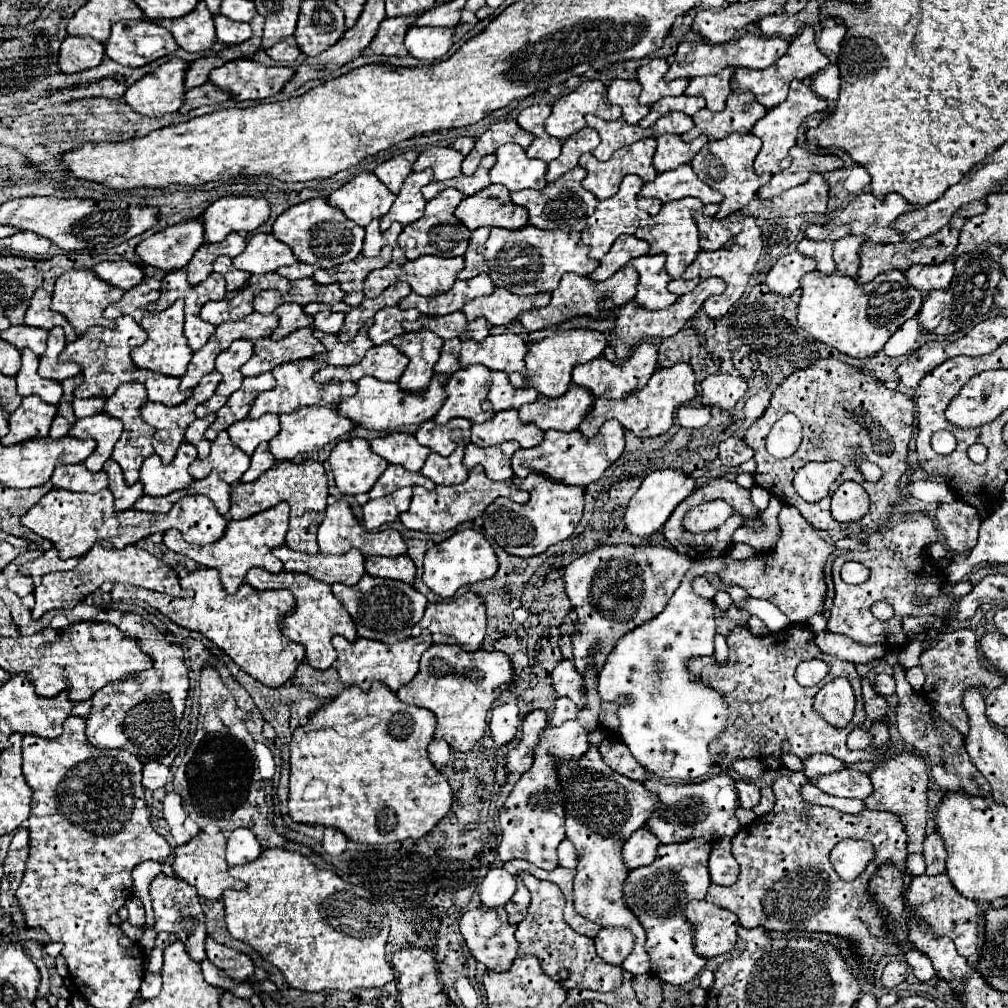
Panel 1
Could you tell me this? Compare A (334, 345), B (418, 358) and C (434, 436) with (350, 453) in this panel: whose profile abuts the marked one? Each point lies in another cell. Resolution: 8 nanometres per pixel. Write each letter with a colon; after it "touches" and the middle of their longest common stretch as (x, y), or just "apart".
A: apart
B: apart
C: apart

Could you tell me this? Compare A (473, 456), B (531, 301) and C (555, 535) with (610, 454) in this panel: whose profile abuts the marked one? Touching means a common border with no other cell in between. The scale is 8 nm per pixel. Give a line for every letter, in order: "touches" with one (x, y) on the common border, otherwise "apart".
A: touches (510, 461)
B: apart
C: touches (549, 478)

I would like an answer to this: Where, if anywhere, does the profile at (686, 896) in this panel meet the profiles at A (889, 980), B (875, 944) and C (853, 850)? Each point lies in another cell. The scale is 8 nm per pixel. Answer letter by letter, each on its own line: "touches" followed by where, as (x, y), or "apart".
A: apart
B: touches (707, 890)
C: apart

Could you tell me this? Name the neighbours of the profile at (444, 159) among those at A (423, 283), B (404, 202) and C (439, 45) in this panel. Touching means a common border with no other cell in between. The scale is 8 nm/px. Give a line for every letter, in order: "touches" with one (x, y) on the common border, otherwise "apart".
A: apart
B: touches (424, 170)
C: apart

